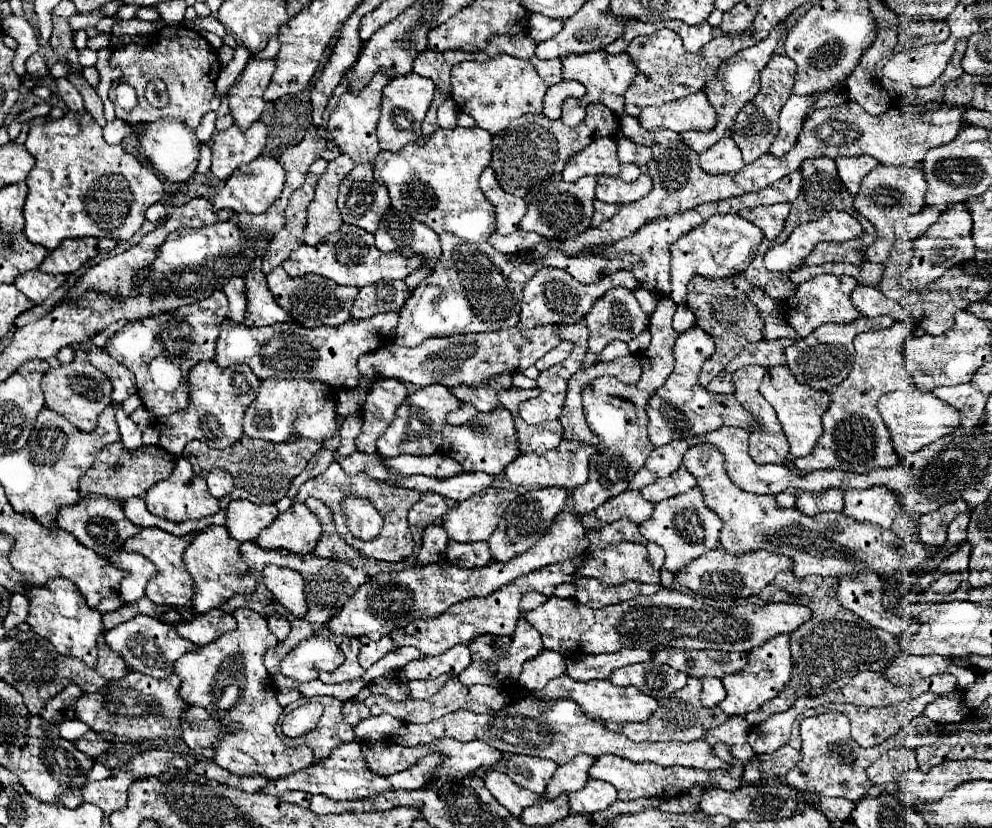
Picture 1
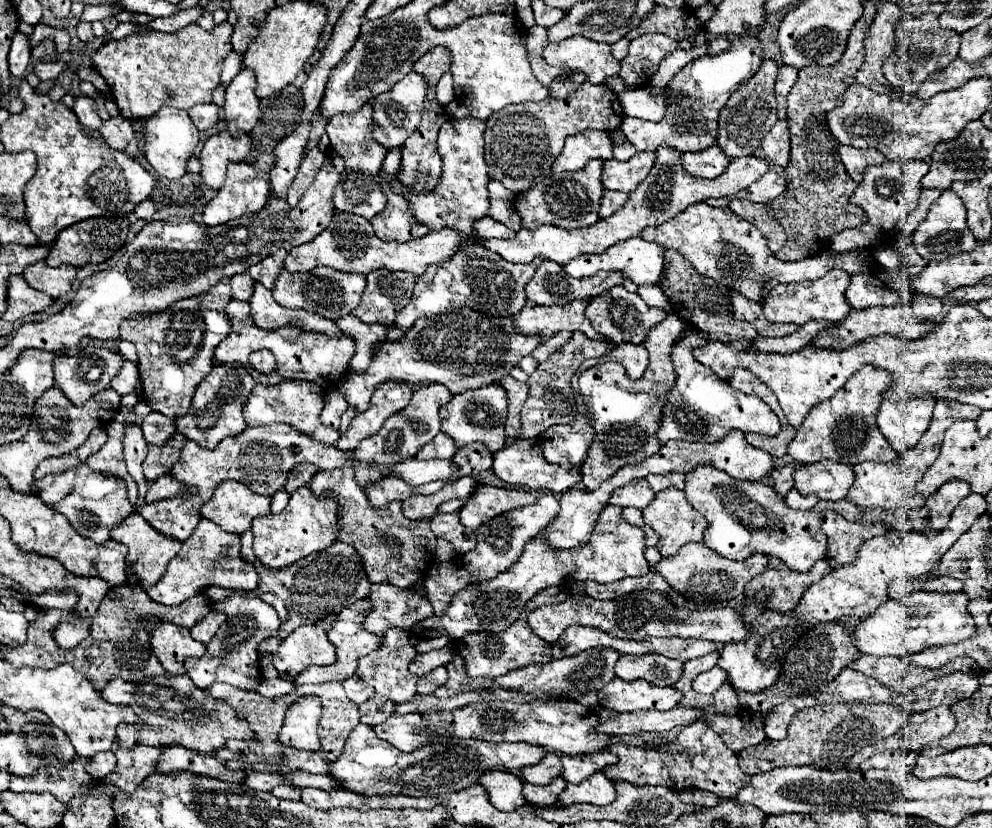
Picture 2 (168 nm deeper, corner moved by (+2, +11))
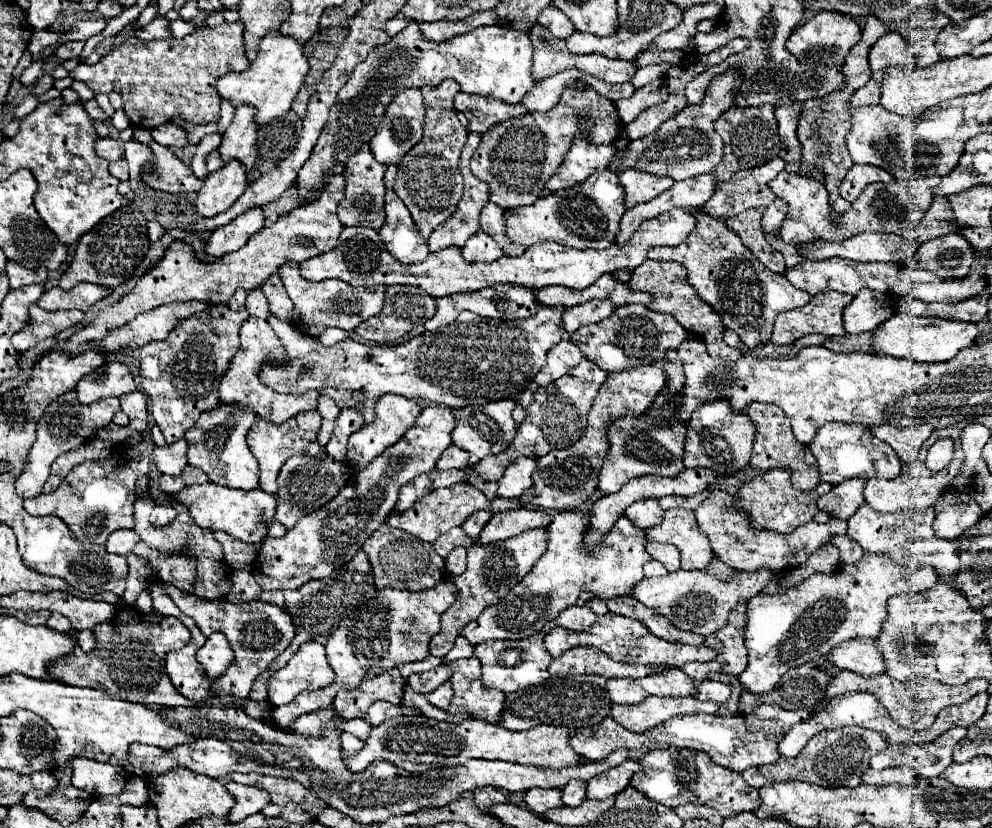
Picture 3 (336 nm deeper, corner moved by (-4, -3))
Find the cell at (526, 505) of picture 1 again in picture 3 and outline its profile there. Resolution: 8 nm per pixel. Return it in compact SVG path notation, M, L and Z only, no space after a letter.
M532 529L532 531L526 531L526 533L506 539L506 541L498 541L492 545L474 543L470 549L466 549L468 551L466 571L458 577L452 577L454 585L458 587L458 597L452 603L452 607L448 607L448 611L442 613L442 629L438 635L432 637L430 653L444 659L444 655L454 647L454 641L460 635L462 627L468 621L478 619L478 615L486 607L502 601L510 593L510 589L530 573L534 563L544 555L546 543L548 543L546 529Z

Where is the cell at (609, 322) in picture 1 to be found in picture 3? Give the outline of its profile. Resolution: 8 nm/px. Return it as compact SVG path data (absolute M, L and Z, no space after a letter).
M630 303L616 307L614 315L600 323L580 327L570 337L570 341L576 343L576 347L582 351L582 357L590 359L606 373L618 373L632 367L660 363L664 359L664 353L670 349L678 349L686 335L686 329L672 315L654 313L644 305Z

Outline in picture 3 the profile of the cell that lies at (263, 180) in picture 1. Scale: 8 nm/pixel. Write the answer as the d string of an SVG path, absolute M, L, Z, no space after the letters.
M250 209L244 215L236 217L234 223L228 223L210 235L206 243L206 253L212 257L222 257L224 253L238 251L242 245L248 243L248 239L258 233L264 227L264 215L262 209Z

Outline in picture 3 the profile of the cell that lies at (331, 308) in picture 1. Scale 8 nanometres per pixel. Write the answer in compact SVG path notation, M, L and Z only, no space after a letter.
M284 263L280 267L278 275L286 287L286 293L294 301L294 311L292 311L292 319L290 319L292 325L298 327L302 333L312 335L312 337L320 335L326 327L354 331L362 321L378 315L382 311L382 305L384 305L386 287L382 287L382 285L378 285L378 287L354 287L354 285L348 285L348 283L338 281L338 279L312 283L300 275L298 263Z

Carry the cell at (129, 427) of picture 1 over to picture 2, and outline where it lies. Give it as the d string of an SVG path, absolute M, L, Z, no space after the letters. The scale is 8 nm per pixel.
M126 425L124 459L128 465L128 473L134 477L134 481L138 483L138 489L140 489L140 499L136 505L142 505L144 495L146 495L146 479L142 475L142 461L146 459L146 453L148 453L148 443L142 435L142 429L138 425Z

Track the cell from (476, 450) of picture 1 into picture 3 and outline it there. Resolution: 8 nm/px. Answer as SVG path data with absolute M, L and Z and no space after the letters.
M502 399L502 401L494 401L486 405L470 405L462 409L454 409L452 413L456 419L456 427L452 431L452 443L468 451L474 461L506 451L512 439L516 437L516 423L512 419L514 407L516 403L512 399Z

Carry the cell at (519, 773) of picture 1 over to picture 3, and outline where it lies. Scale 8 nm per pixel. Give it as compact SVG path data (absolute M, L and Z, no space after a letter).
M570 781L562 789L562 801L564 801L564 805L576 807L584 799L586 799L586 783L582 783L582 781Z

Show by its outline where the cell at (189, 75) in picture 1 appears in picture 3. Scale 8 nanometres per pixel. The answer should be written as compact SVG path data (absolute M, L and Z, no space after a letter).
M236 21L218 27L204 25L182 39L142 41L130 37L96 65L78 63L68 75L74 81L86 83L94 93L118 91L124 99L126 115L142 129L172 123L178 115L192 123L216 123L222 100L216 91L218 79L232 71L246 71L250 65L244 53L242 31L244 25Z

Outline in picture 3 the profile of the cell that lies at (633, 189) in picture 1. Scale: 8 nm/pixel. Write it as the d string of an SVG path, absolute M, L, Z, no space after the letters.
M622 171L620 181L626 189L626 209L648 203L674 185L674 179L670 177L654 177L642 171Z

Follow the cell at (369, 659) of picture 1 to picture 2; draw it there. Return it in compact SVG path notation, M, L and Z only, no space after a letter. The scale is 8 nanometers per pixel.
M388 629L382 635L380 649L360 657L356 673L342 682L346 695L350 697L352 703L362 703L374 695L382 695L394 703L408 703L410 699L416 697L418 675L408 671L408 665L414 657L416 657L416 649L410 645L408 633L404 629Z

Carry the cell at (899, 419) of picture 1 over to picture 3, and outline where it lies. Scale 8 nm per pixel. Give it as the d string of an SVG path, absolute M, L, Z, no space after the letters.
M878 425L870 429L874 437L888 443L904 463L912 463L918 459L922 443L932 435L932 425L914 425L914 427L892 427L892 425Z

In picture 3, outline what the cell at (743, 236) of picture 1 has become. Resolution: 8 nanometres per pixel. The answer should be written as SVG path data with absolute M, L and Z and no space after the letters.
M696 213L696 227L678 247L654 247L648 253L654 261L676 261L688 271L688 283L720 317L726 329L740 335L748 349L766 345L772 335L774 319L782 311L792 311L810 301L806 291L800 291L786 283L784 275L766 271L766 267L742 245L722 219L710 223L710 215Z

